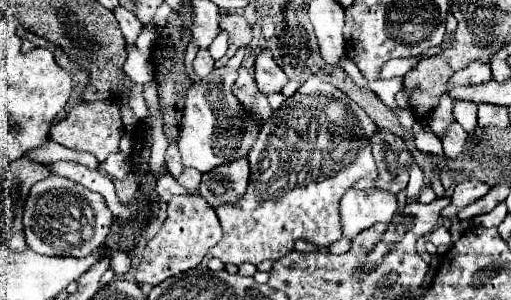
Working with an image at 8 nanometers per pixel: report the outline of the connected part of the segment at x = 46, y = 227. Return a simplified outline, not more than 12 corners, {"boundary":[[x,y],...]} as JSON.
{"boundary":[[49,173],[23,213],[27,245],[87,257],[113,215],[103,195]]}

